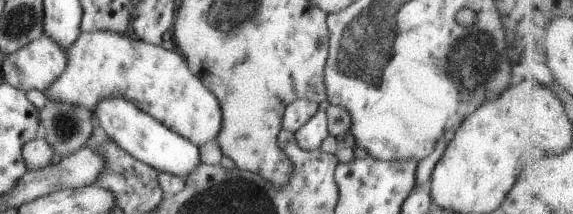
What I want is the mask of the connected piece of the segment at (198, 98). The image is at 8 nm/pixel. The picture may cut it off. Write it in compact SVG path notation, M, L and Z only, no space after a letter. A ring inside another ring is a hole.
M92 30L92 32L81 32L79 34L76 42L68 48L67 56L64 72L55 78L48 90L42 92L48 100L84 106L88 112L93 113L94 108L99 106L100 100L122 97L124 100L135 104L158 122L162 122L170 130L174 130L176 134L190 140L197 147L204 146L206 142L217 140L223 121L220 103L200 78L192 74L186 59L178 50L166 50L161 46L146 44L146 42L138 40L138 37L131 32L114 34L110 30Z

